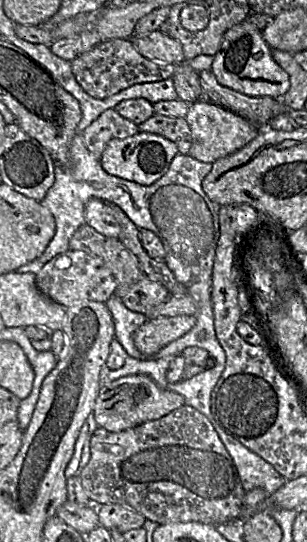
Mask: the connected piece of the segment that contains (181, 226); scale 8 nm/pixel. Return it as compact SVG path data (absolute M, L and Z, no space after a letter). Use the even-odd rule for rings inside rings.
M76 133L71 142L70 158L70 167L55 166L54 183L46 192L45 197L39 201L55 219L55 234L39 257L19 267L16 271L36 274L53 257L67 251L71 237L85 223L85 206L92 198L117 205L139 229L154 232L165 247L165 263L173 272L176 280L187 287L188 294L196 302L197 311L193 315L196 318L196 324L187 334L169 343L158 353L146 355L136 348L134 333L147 322L147 316L129 310L123 304L122 298L111 296L105 303L114 321L115 339L123 346L129 357L120 369L110 371L105 378L105 386L124 376L143 375L151 378L161 388L182 395L186 405L205 415L217 431L237 467L246 493L255 488L262 488L268 496L272 495L285 484L286 479L270 463L231 437L216 421L211 410L212 391L226 366L225 351L215 335L212 303L212 273L221 234L219 222L221 206L210 200L202 188L202 181L211 171L212 163L198 161L189 154L177 154L164 176L152 185L144 186L108 174L101 166L100 160L86 148L81 133ZM191 346L205 349L214 359L214 367L206 369L190 379L169 383L166 379L169 363L174 356L181 355L186 348Z

